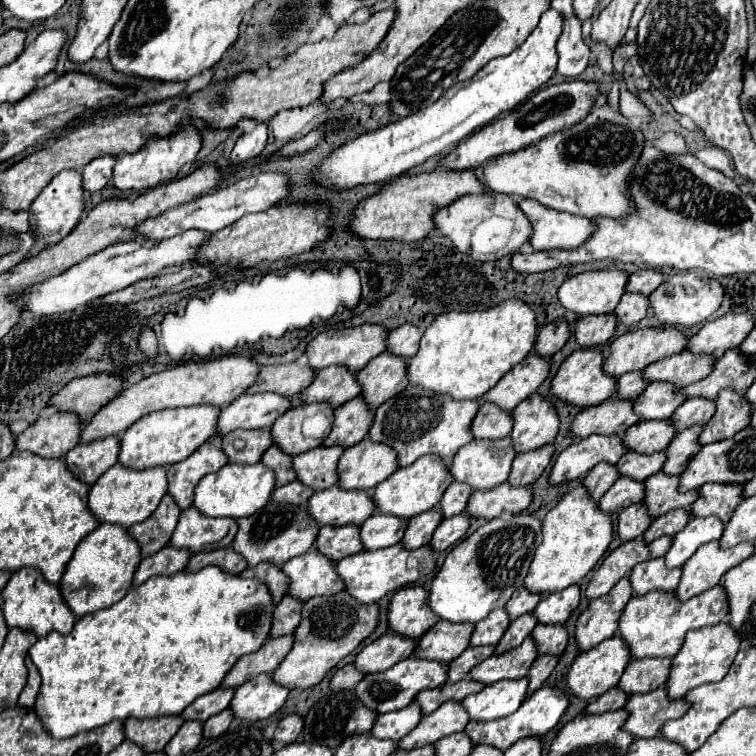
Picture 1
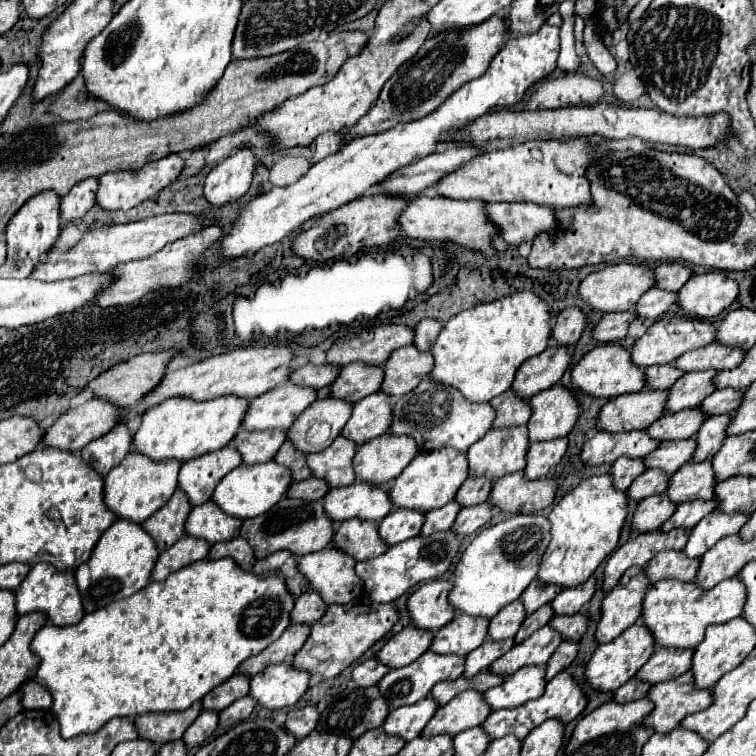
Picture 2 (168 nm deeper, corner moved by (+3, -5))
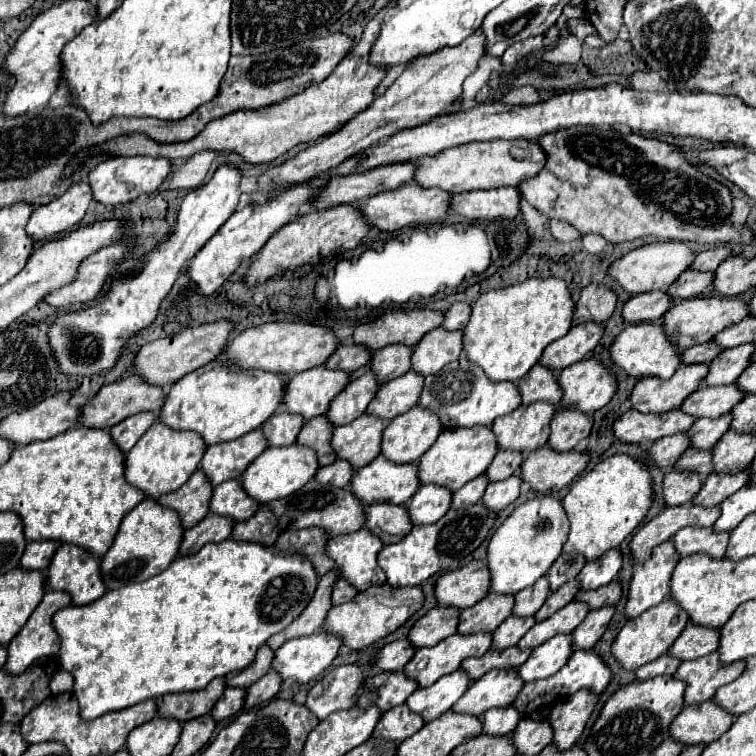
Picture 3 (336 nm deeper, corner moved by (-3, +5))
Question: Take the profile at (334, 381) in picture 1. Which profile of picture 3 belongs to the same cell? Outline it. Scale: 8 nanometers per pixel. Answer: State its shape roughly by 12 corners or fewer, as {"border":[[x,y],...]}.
{"border":[[412,348],[374,350],[370,372],[386,384],[410,370]]}

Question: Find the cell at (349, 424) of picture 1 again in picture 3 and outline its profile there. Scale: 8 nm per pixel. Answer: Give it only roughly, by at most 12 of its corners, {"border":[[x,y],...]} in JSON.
{"border":[[406,372],[378,388],[366,414],[392,420],[420,396],[424,378]]}

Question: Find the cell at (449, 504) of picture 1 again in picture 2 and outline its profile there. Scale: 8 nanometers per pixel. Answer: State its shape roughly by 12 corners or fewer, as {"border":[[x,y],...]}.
{"border":[[468,478],[458,490],[462,506],[486,502],[490,478]]}

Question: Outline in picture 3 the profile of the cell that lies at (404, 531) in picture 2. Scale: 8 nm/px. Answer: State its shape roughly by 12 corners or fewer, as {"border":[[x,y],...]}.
{"border":[[418,488],[406,504],[412,524],[432,524],[448,512],[452,492]]}

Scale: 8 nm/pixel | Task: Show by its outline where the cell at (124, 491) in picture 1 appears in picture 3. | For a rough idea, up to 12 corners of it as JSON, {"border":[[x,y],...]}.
{"border":[[156,422],[126,454],[146,498],[178,490],[206,444]]}

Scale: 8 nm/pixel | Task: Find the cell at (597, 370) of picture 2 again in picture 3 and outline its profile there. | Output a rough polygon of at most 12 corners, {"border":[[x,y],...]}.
{"border":[[630,324],[610,346],[628,376],[670,378],[680,350],[660,324]]}

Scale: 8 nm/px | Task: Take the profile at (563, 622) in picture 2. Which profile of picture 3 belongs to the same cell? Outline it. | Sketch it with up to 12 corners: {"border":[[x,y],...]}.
{"border":[[612,580],[592,592],[578,592],[574,602],[588,610],[612,606],[620,598],[620,582]]}

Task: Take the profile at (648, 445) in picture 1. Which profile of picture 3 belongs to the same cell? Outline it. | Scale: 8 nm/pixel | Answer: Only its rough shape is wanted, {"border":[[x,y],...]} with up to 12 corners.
{"border":[[736,384],[700,386],[678,410],[696,418],[730,412],[744,394]]}

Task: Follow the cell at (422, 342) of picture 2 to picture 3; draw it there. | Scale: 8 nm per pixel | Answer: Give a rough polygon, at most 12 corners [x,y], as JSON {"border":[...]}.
{"border":[[452,304],[440,328],[460,330],[468,322],[470,304]]}

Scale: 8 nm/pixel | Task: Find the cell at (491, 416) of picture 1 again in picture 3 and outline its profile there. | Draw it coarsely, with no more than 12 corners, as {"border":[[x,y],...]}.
{"border":[[536,364],[518,380],[522,404],[558,404],[556,374]]}

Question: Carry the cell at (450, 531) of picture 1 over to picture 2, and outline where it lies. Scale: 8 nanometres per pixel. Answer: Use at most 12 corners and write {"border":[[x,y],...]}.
{"border":[[492,502],[462,508],[454,522],[460,536],[476,532],[492,518]]}

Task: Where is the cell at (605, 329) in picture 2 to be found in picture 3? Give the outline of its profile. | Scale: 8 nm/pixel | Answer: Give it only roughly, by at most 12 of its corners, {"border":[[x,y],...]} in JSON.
{"border":[[664,292],[632,296],[622,320],[654,322],[670,308]]}

